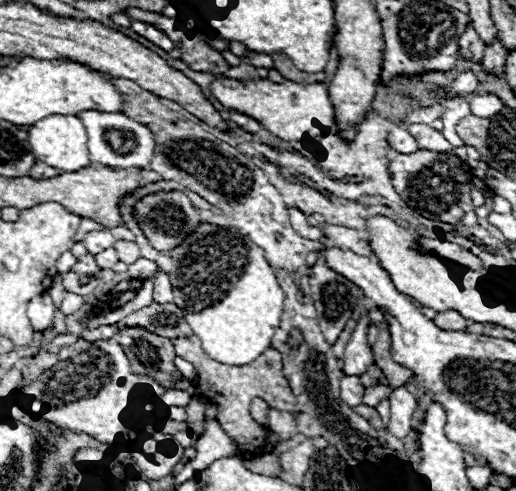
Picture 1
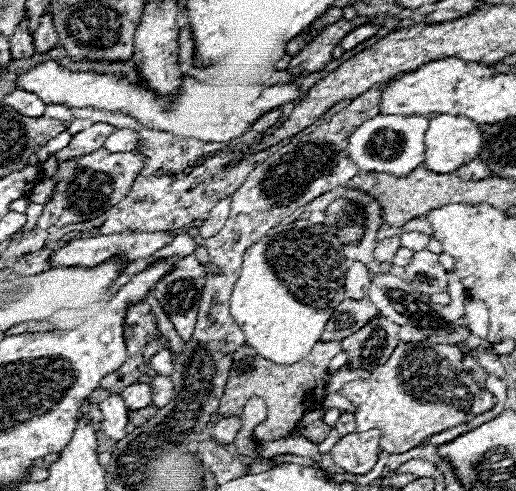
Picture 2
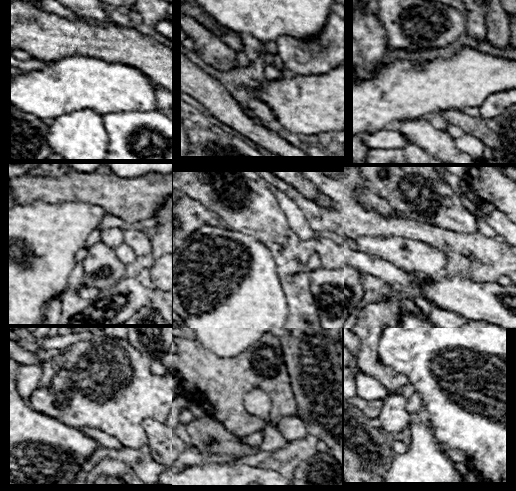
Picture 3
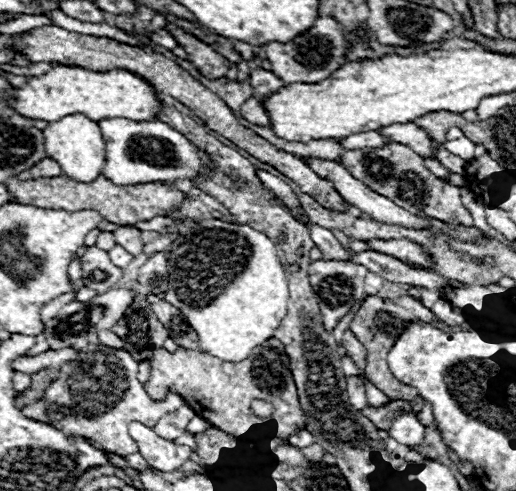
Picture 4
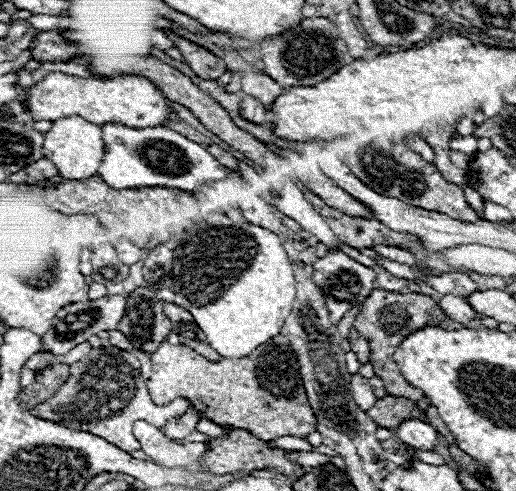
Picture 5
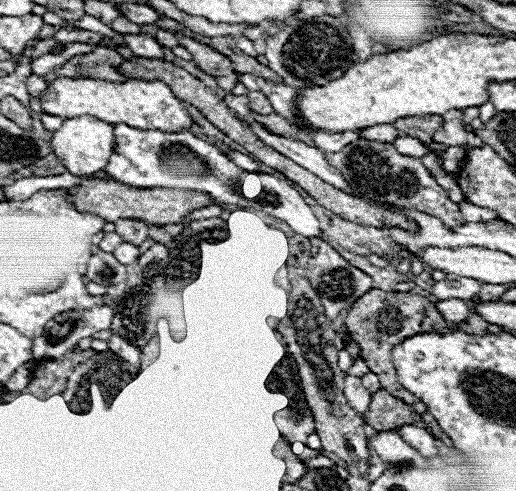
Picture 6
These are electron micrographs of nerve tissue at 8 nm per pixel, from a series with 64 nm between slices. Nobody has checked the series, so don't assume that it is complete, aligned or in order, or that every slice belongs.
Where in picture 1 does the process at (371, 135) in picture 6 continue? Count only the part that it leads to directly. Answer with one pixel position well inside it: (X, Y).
(431, 140)

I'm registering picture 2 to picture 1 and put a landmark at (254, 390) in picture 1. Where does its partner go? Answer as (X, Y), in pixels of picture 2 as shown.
(261, 390)

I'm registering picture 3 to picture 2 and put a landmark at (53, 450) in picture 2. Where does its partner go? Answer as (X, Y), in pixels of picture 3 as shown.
(452, 441)

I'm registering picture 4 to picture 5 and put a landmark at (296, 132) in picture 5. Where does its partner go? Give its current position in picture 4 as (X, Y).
(301, 130)

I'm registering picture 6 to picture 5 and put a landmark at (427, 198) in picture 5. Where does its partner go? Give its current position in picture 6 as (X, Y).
(422, 200)

